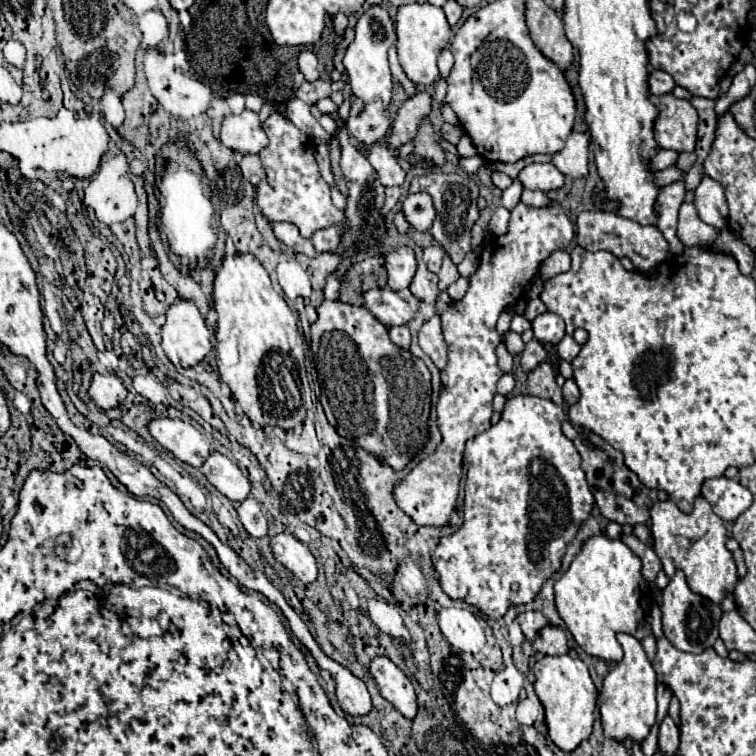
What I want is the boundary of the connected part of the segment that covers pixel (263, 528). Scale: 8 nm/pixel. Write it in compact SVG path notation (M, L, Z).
M249 496L247 500L243 500L243 502L239 504L237 514L239 514L239 520L241 520L243 528L245 528L251 536L255 536L255 538L267 536L267 532L269 532L267 518L265 518L265 514L263 514L259 502L257 502L253 496Z

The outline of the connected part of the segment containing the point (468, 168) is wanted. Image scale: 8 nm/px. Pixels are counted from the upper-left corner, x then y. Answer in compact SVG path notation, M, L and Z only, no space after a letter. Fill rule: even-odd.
M479 154L473 156L473 158L459 158L459 160L461 160L461 168L463 168L465 172L469 172L469 174L478 172L483 163L483 158L481 158Z

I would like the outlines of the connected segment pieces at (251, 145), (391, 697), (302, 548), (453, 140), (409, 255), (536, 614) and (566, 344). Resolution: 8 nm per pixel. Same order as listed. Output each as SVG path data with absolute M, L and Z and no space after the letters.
M243 110L239 116L227 116L221 124L221 142L241 154L259 154L267 146L267 136L255 112Z
M383 656L371 660L369 672L375 678L381 696L391 702L405 718L413 720L417 714L417 694L409 678L389 658Z
M277 534L277 536L273 536L271 538L271 550L273 550L275 558L287 570L291 570L301 582L309 584L309 582L317 580L315 556L311 554L311 550L303 542L299 542L291 534Z
M443 124L443 128L441 128L441 136L443 136L443 140L445 140L445 142L449 142L449 144L457 144L457 142L459 142L461 132L459 132L459 128L457 128L457 126Z
M401 246L393 250L391 254L385 256L387 262L387 276L389 276L389 286L397 292L403 288L409 288L415 270L417 270L417 258L415 250L411 246Z
M539 610L521 612L521 614L517 616L517 622L521 624L521 630L523 630L523 634L525 634L527 640L533 640L533 638L537 636L537 632L549 624L547 618L545 618Z
M565 336L559 344L557 344L557 352L559 352L559 356L563 358L563 360L567 360L567 362L571 362L577 354L579 354L579 350L581 350L581 346L573 340L573 336Z

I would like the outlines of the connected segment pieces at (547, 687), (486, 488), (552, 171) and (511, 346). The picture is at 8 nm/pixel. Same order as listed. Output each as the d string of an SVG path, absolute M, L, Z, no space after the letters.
M543 656L541 660L537 660L533 672L537 678L535 692L545 708L549 736L563 752L573 752L583 740L591 736L595 722L593 712L597 704L597 688L589 676L589 668L581 658Z
M513 396L507 400L505 408L503 408L503 414L501 414L501 420L491 426L489 430L467 440L467 448L465 448L465 454L467 454L467 462L469 462L469 468L467 468L467 480L465 480L465 496L464 496L464 516L463 526L453 532L451 536L443 536L437 544L437 548L433 550L433 566L439 574L439 584L443 588L443 592L449 596L449 598L455 598L455 600L463 600L475 608L479 608L487 618L493 618L493 620L501 620L507 612L507 608L511 606L517 606L517 604L527 604L531 602L541 584L553 574L559 570L559 560L561 556L565 554L565 546L573 540L573 536L577 534L581 522L589 516L591 508L593 508L593 494L589 492L589 486L585 482L585 472L581 470L581 456L579 452L575 450L573 442L569 438L563 436L561 432L561 422L565 418L565 412L561 406L553 404L551 400L543 400L543 398L537 398L537 396Z
M529 164L521 170L519 180L527 190L557 190L565 184L565 176L553 164Z
M509 332L509 334L507 334L507 340L505 340L505 346L507 346L507 350L515 356L515 354L521 354L521 352L523 352L525 342L521 340L521 336L519 336L519 334Z

